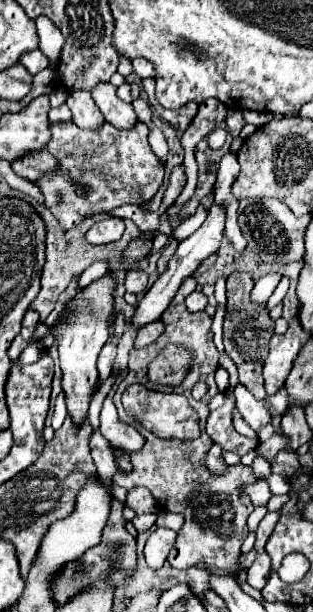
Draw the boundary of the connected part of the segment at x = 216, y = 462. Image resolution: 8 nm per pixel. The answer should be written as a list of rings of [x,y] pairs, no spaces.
[[[213,445],[211,449],[209,449],[209,453],[207,453],[207,467],[213,471],[213,473],[225,473],[225,469],[227,469],[227,463],[223,461],[223,457],[221,457],[221,445]]]

